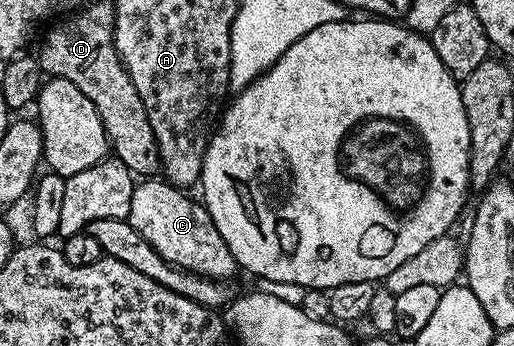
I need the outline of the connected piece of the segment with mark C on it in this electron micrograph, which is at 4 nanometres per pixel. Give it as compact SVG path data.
M144 179L135 185L126 220L165 262L209 280L227 280L237 272L233 254L229 246L225 246L225 238L221 238L217 226L213 226L213 218L206 208L198 199L190 200L187 195L186 191L168 184L166 179Z

